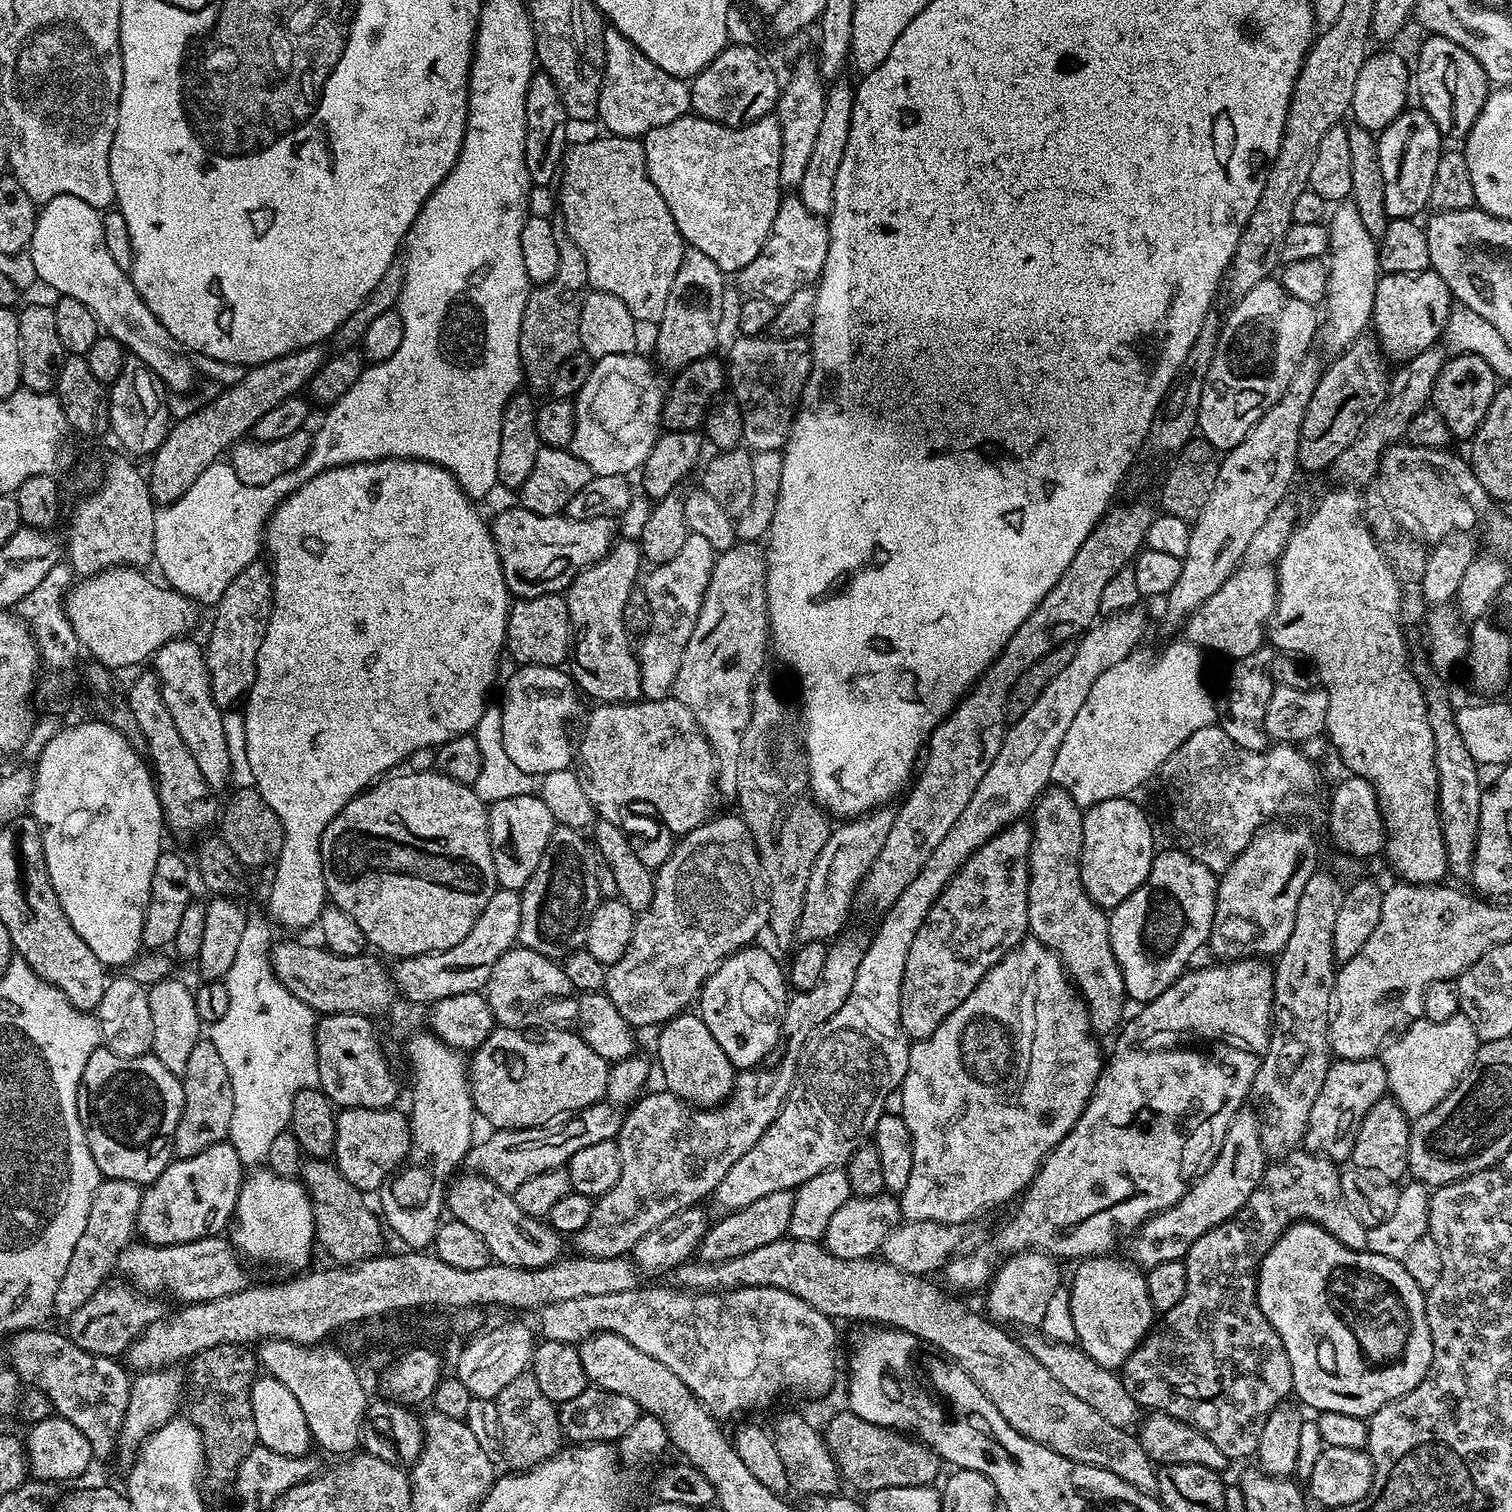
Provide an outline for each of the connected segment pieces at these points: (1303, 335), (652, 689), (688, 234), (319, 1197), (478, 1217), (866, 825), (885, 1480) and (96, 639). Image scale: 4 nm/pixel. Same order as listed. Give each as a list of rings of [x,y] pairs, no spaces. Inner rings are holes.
[[[1269,278],[1258,282],[1254,290],[1248,291],[1245,296],[1235,301],[1232,313],[1223,317],[1220,337],[1214,350],[1214,358],[1208,367],[1208,373],[1204,379],[1204,389],[1200,399],[1198,410],[1198,432],[1203,439],[1209,440],[1213,448],[1227,450],[1238,446],[1242,438],[1282,398],[1286,386],[1290,386],[1290,378],[1298,370],[1298,366],[1309,355],[1312,339],[1316,336],[1316,312],[1311,304],[1302,302],[1300,298],[1294,298],[1280,284],[1279,279]]]
[[[689,532],[682,550],[678,550],[678,554],[670,558],[670,562],[655,565],[648,581],[643,581],[642,587],[648,599],[647,611],[652,612],[648,633],[645,634],[640,648],[638,644],[640,690],[643,699],[666,700],[672,696],[672,683],[674,678],[678,678],[678,666],[682,666],[686,642],[690,642],[690,634],[694,634],[694,626],[702,610],[717,555],[716,548],[710,546],[707,538],[702,538],[702,534]]]
[[[689,114],[670,122],[666,126],[658,126],[650,130],[642,137],[644,145],[644,161],[648,177],[658,186],[658,194],[666,198],[666,206],[670,206],[670,214],[674,214],[674,222],[680,231],[680,237],[683,238],[688,248],[697,248],[702,250],[702,254],[707,254],[714,263],[716,263],[725,274],[735,274],[741,272],[762,250],[770,230],[774,226],[774,214],[778,214],[778,206],[782,199],[782,189],[780,186],[780,159],[782,158],[782,130],[780,122],[775,115],[769,114],[758,118],[754,122],[744,124],[740,128],[727,128],[724,124],[719,124],[713,120],[707,120],[695,114]]]
[[[305,1159],[298,1173],[308,1197],[312,1200],[312,1221],[316,1223],[316,1239],[340,1266],[361,1264],[385,1251],[386,1228],[381,1217],[372,1213],[365,1193],[354,1187],[327,1159]]]
[[[457,1175],[447,1185],[446,1208],[455,1219],[466,1222],[470,1230],[482,1234],[482,1240],[486,1242],[495,1263],[514,1268],[541,1268],[561,1259],[561,1233],[555,1232],[537,1217],[523,1212],[513,1193],[502,1190],[485,1176],[467,1175]]]
[[[881,806],[859,818],[849,819],[841,828],[833,827],[826,838],[826,846],[818,854],[814,866],[810,870],[810,882],[806,882],[806,898],[802,902],[802,918],[796,927],[795,939],[808,943],[832,942],[841,935],[844,923],[848,920],[848,911],[851,913],[854,908],[856,890],[864,880],[864,876],[874,866],[878,854],[882,850],[882,842],[886,842],[886,834],[890,834],[892,825],[893,809],[888,806]]]
[[[843,1410],[837,1416],[832,1416],[828,1420],[828,1425],[823,1425],[822,1435],[828,1447],[832,1459],[835,1460],[839,1475],[845,1481],[848,1480],[857,1488],[861,1494],[867,1494],[874,1490],[884,1490],[894,1486],[922,1486],[923,1484],[932,1486],[937,1483],[936,1475],[942,1469],[942,1461],[935,1452],[924,1442],[911,1444],[904,1434],[899,1434],[891,1428],[880,1428],[877,1424],[866,1422],[858,1418],[850,1410]]]
[[[136,566],[107,568],[96,576],[81,579],[68,592],[63,602],[64,615],[73,626],[79,647],[84,652],[88,651],[95,663],[102,664],[109,670],[128,668],[131,664],[142,663],[143,660],[151,661],[166,642],[187,637],[191,633],[188,631],[192,628],[193,600],[163,583],[155,584],[150,577],[143,576],[140,572],[143,571]]]

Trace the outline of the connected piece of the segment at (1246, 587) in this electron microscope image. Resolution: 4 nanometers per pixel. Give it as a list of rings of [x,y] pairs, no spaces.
[[[1243,565],[1237,568],[1236,573],[1230,578],[1226,578],[1226,582],[1222,582],[1222,590],[1218,590],[1218,594],[1210,594],[1210,598],[1206,598],[1206,602],[1202,602],[1202,606],[1198,606],[1198,610],[1188,617],[1186,621],[1187,643],[1194,644],[1197,648],[1207,650],[1209,653],[1212,651],[1220,656],[1228,656],[1229,661],[1243,656],[1257,655],[1261,651],[1260,643],[1262,645],[1265,643],[1268,620],[1272,617],[1275,608],[1276,568],[1273,565]]]

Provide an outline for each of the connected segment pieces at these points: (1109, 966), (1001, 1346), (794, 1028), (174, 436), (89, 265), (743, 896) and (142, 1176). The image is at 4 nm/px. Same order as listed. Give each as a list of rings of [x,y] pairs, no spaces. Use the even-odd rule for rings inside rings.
[[[1052,786],[1037,799],[1030,813],[1032,845],[1028,848],[1028,930],[1031,939],[1042,942],[1050,950],[1054,950],[1056,957],[1063,962],[1071,983],[1088,1006],[1088,1021],[1092,1023],[1092,1031],[1100,1037],[1107,1032],[1115,1033],[1121,1027],[1120,1015],[1124,1012],[1124,1004],[1126,1005],[1126,993],[1122,970],[1110,946],[1108,916],[1105,909],[1099,908],[1088,897],[1082,886],[1080,855],[1083,821],[1084,812],[1074,802],[1074,798],[1066,794],[1066,790]]]
[[[785,1238],[770,1242],[770,1246],[758,1246],[758,1250],[750,1250],[750,1254],[742,1254],[738,1258],[730,1258],[718,1264],[703,1262],[685,1262],[671,1269],[671,1283],[681,1290],[690,1292],[719,1292],[730,1288],[749,1288],[750,1286],[770,1286],[778,1290],[794,1293],[798,1298],[810,1302],[822,1314],[840,1320],[877,1320],[877,1325],[899,1328],[909,1332],[917,1340],[933,1349],[939,1350],[952,1363],[957,1364],[998,1406],[998,1414],[1018,1430],[1026,1438],[1062,1454],[1079,1464],[1089,1464],[1095,1468],[1106,1470],[1110,1474],[1118,1474],[1122,1482],[1130,1482],[1140,1492],[1149,1494],[1156,1492],[1157,1465],[1146,1454],[1139,1439],[1129,1429],[1114,1426],[1114,1422],[1106,1422],[1094,1406],[1086,1406],[1082,1398],[1074,1398],[1066,1386],[1061,1386],[1054,1374],[1046,1366],[1042,1366],[1039,1355],[1035,1351],[1027,1352],[1012,1336],[1007,1336],[1005,1329],[998,1324],[971,1312],[960,1300],[955,1300],[943,1287],[935,1288],[931,1279],[914,1274],[906,1274],[892,1264],[880,1258],[866,1260],[843,1260],[830,1254],[823,1243],[814,1240],[794,1240]]]
[[[841,939],[828,948],[826,964],[823,967],[822,978],[818,986],[813,990],[795,993],[785,1008],[784,1030],[787,1034],[788,1049],[784,1057],[777,1064],[769,1063],[767,1066],[757,1066],[751,1070],[744,1070],[736,1077],[736,1085],[732,1093],[723,1104],[715,1110],[710,1108],[698,1108],[680,1100],[673,1092],[659,1090],[641,1095],[636,1103],[627,1109],[620,1125],[618,1143],[620,1146],[620,1181],[614,1187],[604,1193],[593,1203],[590,1222],[582,1226],[574,1234],[576,1240],[575,1251],[581,1256],[593,1256],[594,1258],[614,1258],[631,1253],[632,1248],[654,1226],[666,1222],[674,1214],[678,1214],[687,1208],[695,1208],[701,1202],[715,1193],[718,1182],[730,1174],[730,1166],[766,1134],[766,1130],[778,1118],[786,1098],[796,1081],[798,1067],[798,1054],[803,1053],[805,1044],[810,1039],[811,1032],[823,1025],[842,1008],[842,1004],[849,997],[853,989],[854,980],[857,978],[858,966],[861,964],[863,949],[852,940]]]
[[[311,344],[308,348],[300,348],[282,358],[274,358],[270,362],[251,365],[245,371],[242,382],[223,389],[219,393],[221,396],[213,395],[211,399],[201,403],[196,411],[188,416],[179,417],[169,427],[162,446],[158,446],[158,450],[151,457],[152,469],[147,469],[146,472],[148,489],[152,491],[153,501],[157,505],[163,506],[173,504],[178,498],[182,498],[182,494],[186,494],[186,490],[190,490],[190,486],[194,486],[198,474],[202,474],[202,470],[206,470],[206,466],[217,463],[223,457],[220,456],[223,452],[225,455],[232,445],[240,443],[251,433],[258,418],[270,414],[270,410],[274,410],[274,406],[282,406],[282,402],[286,402],[292,396],[301,395],[311,385],[314,374],[318,374],[318,370],[324,364],[326,359],[324,350],[319,344]]]
[[[62,194],[58,198],[43,201],[36,217],[34,238],[26,249],[27,255],[32,258],[37,281],[49,284],[60,296],[78,298],[78,302],[82,302],[82,306],[86,306],[90,314],[94,314],[101,329],[113,336],[131,355],[137,356],[140,363],[149,368],[165,389],[168,387],[174,392],[172,394],[191,393],[192,383],[198,380],[198,373],[192,366],[189,353],[180,347],[170,330],[166,330],[166,326],[162,326],[162,322],[154,318],[150,306],[142,302],[131,275],[125,268],[118,266],[118,262],[114,262],[114,257],[110,255],[110,250],[106,250],[106,238],[102,238],[103,221],[101,209],[90,206],[90,202],[82,202],[82,198],[74,198],[74,194]]]
[[[739,815],[718,816],[705,820],[693,832],[688,832],[685,836],[679,837],[675,841],[674,847],[669,851],[664,864],[655,869],[654,879],[656,885],[654,886],[654,898],[647,910],[639,913],[626,954],[622,956],[617,964],[613,964],[607,969],[603,991],[606,993],[608,1000],[614,1002],[614,1006],[620,1011],[622,1018],[626,1018],[629,1022],[637,1022],[636,1020],[660,1020],[659,1022],[667,1022],[672,1017],[681,1015],[687,1009],[684,1007],[691,1000],[693,1003],[699,997],[700,989],[704,987],[705,980],[711,976],[712,971],[723,962],[724,958],[740,951],[741,948],[749,947],[755,941],[752,939],[760,931],[763,933],[767,929],[768,883],[764,880],[764,871],[760,865],[760,855],[756,849],[754,838],[750,834],[746,822]]]
[[[103,1046],[96,1048],[82,1070],[76,1105],[101,1177],[147,1186],[172,1163],[172,1135],[182,1114],[184,1085],[156,1056],[128,1058]]]

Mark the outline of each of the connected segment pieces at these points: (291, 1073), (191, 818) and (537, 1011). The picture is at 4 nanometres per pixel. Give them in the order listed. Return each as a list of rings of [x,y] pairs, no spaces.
[[[248,902],[245,912],[246,927],[242,930],[238,954],[222,981],[230,994],[230,1006],[210,1026],[210,1039],[226,1065],[234,1090],[234,1118],[230,1118],[227,1143],[238,1150],[241,1164],[256,1166],[267,1157],[270,1142],[291,1125],[295,1096],[320,1083],[316,1057],[318,1016],[272,974],[272,961],[268,957],[272,942],[270,920],[261,903],[259,906]]]
[[[155,671],[144,672],[128,688],[127,706],[134,714],[138,727],[145,738],[146,756],[156,781],[156,793],[164,811],[164,822],[169,833],[177,832],[180,836],[192,836],[195,832],[203,833],[217,823],[217,793],[202,778],[202,770],[198,770],[198,762],[194,762],[194,754],[182,742],[182,734],[178,734],[178,726],[174,726],[174,718],[170,718],[170,710],[166,710],[166,702],[160,693],[160,680]]]
[[[523,946],[508,949],[494,966],[486,985],[493,1021],[502,1028],[520,1028],[523,1020],[572,1020],[580,1015],[578,993],[553,957]]]

